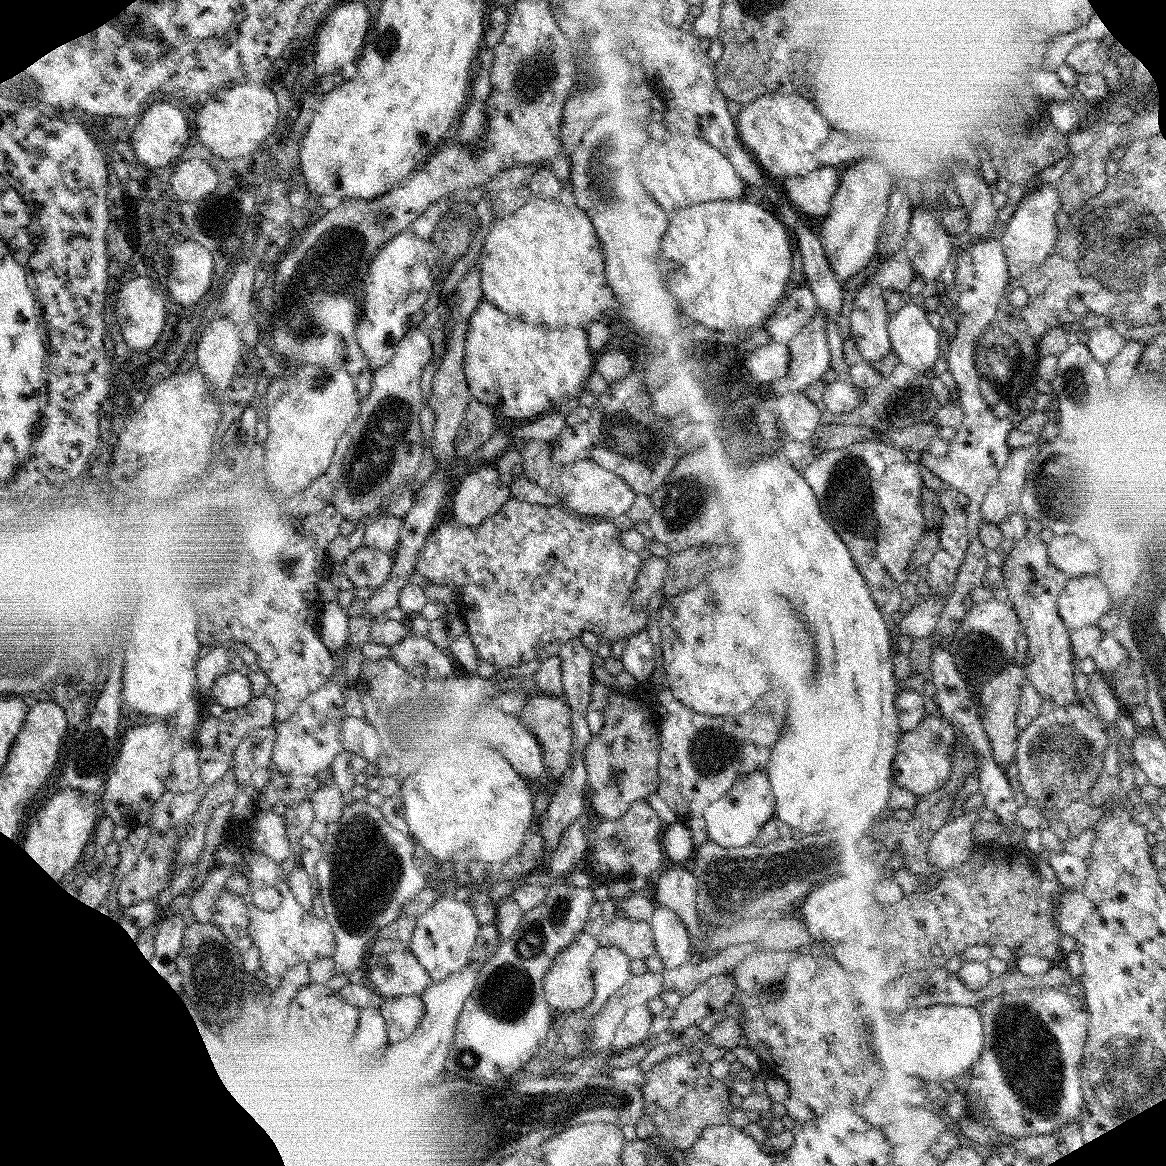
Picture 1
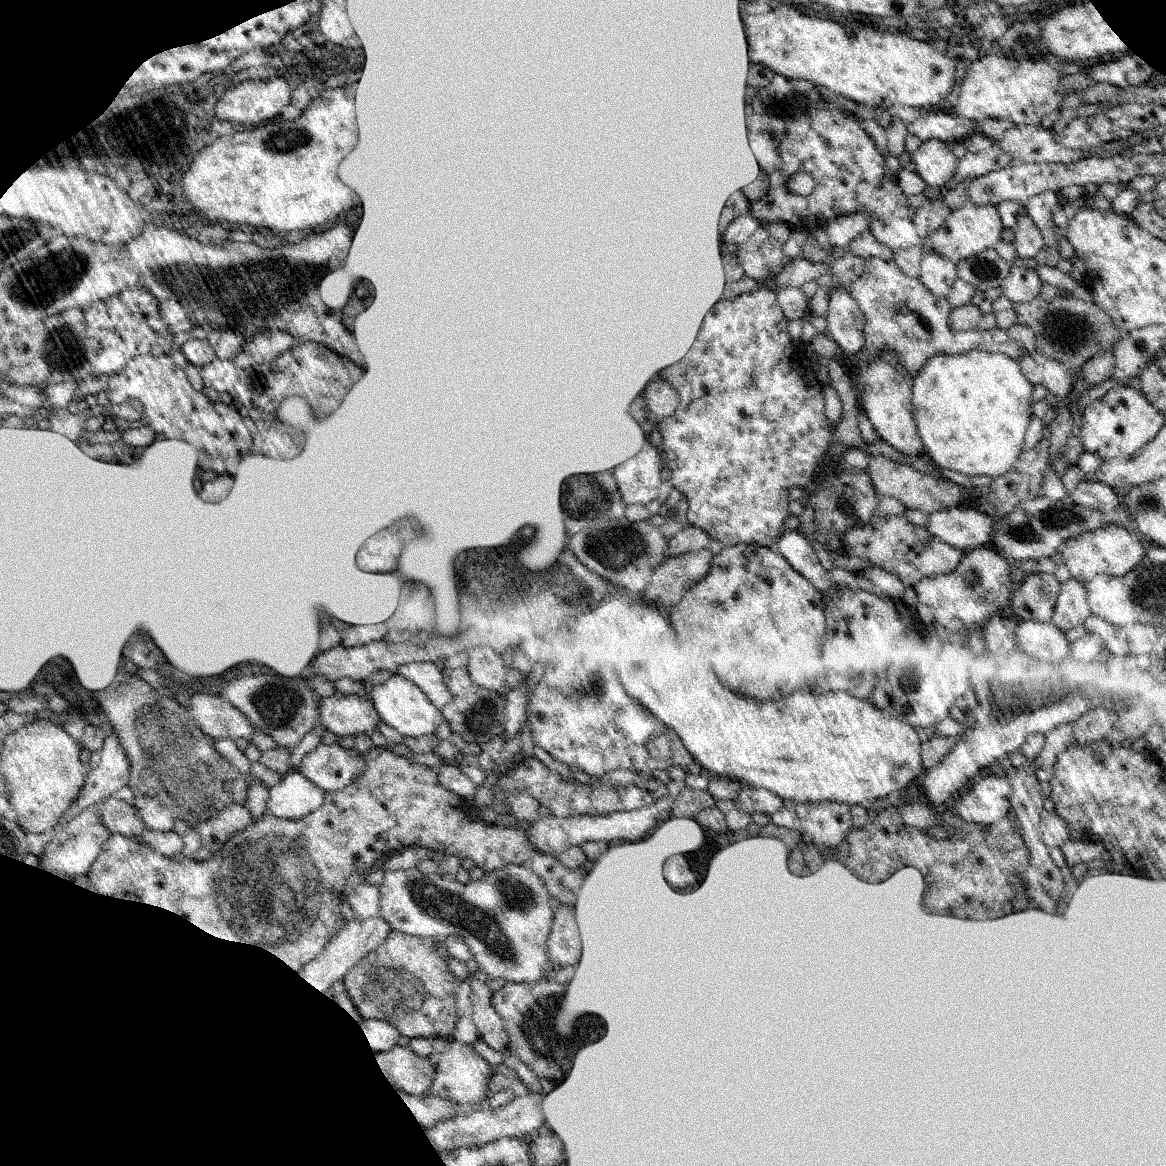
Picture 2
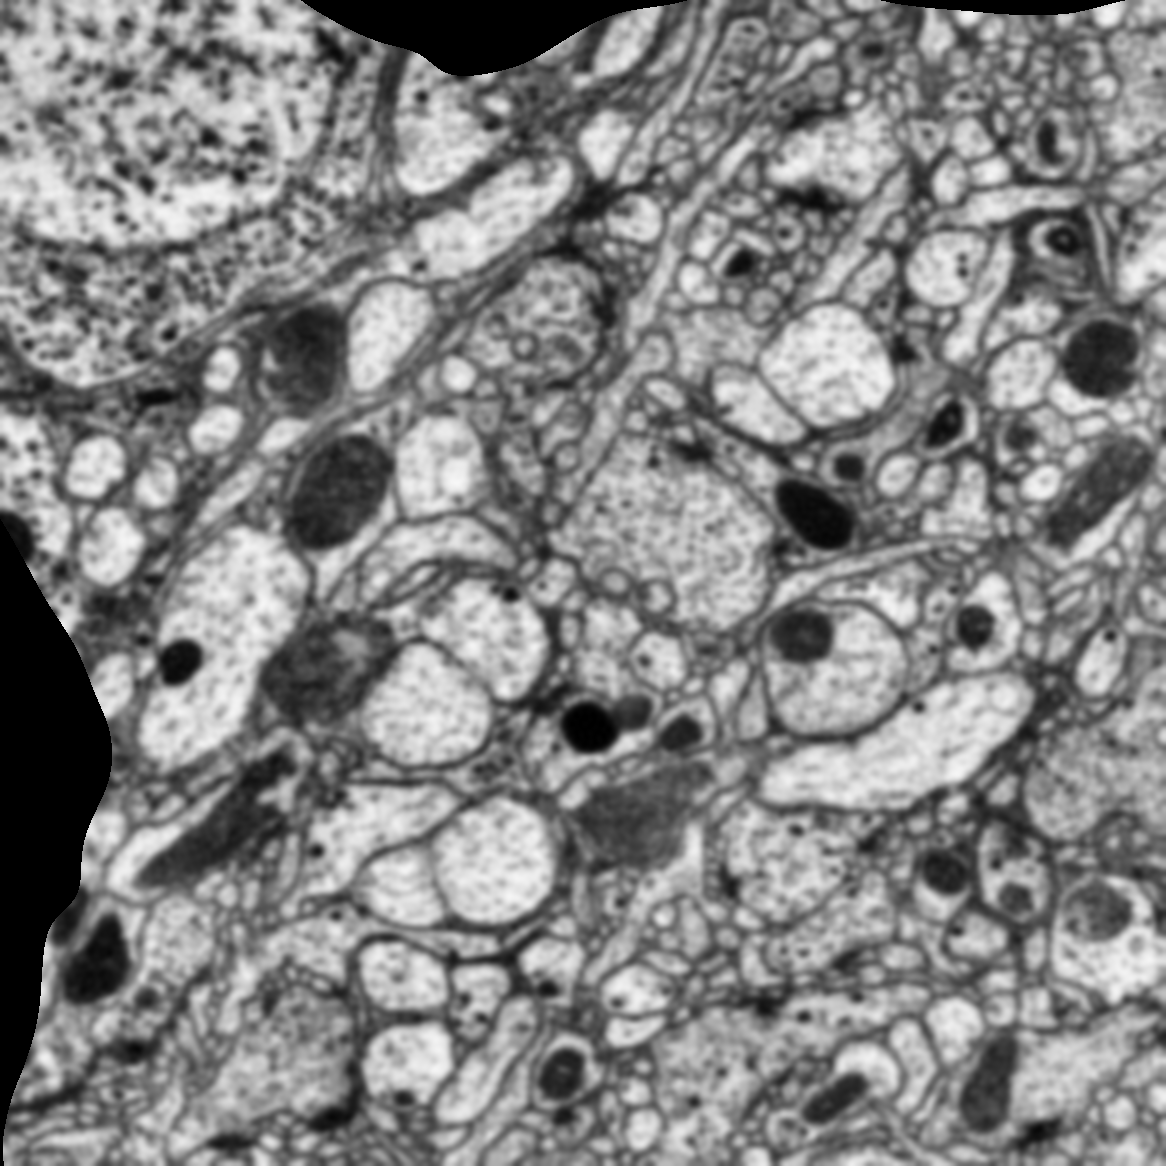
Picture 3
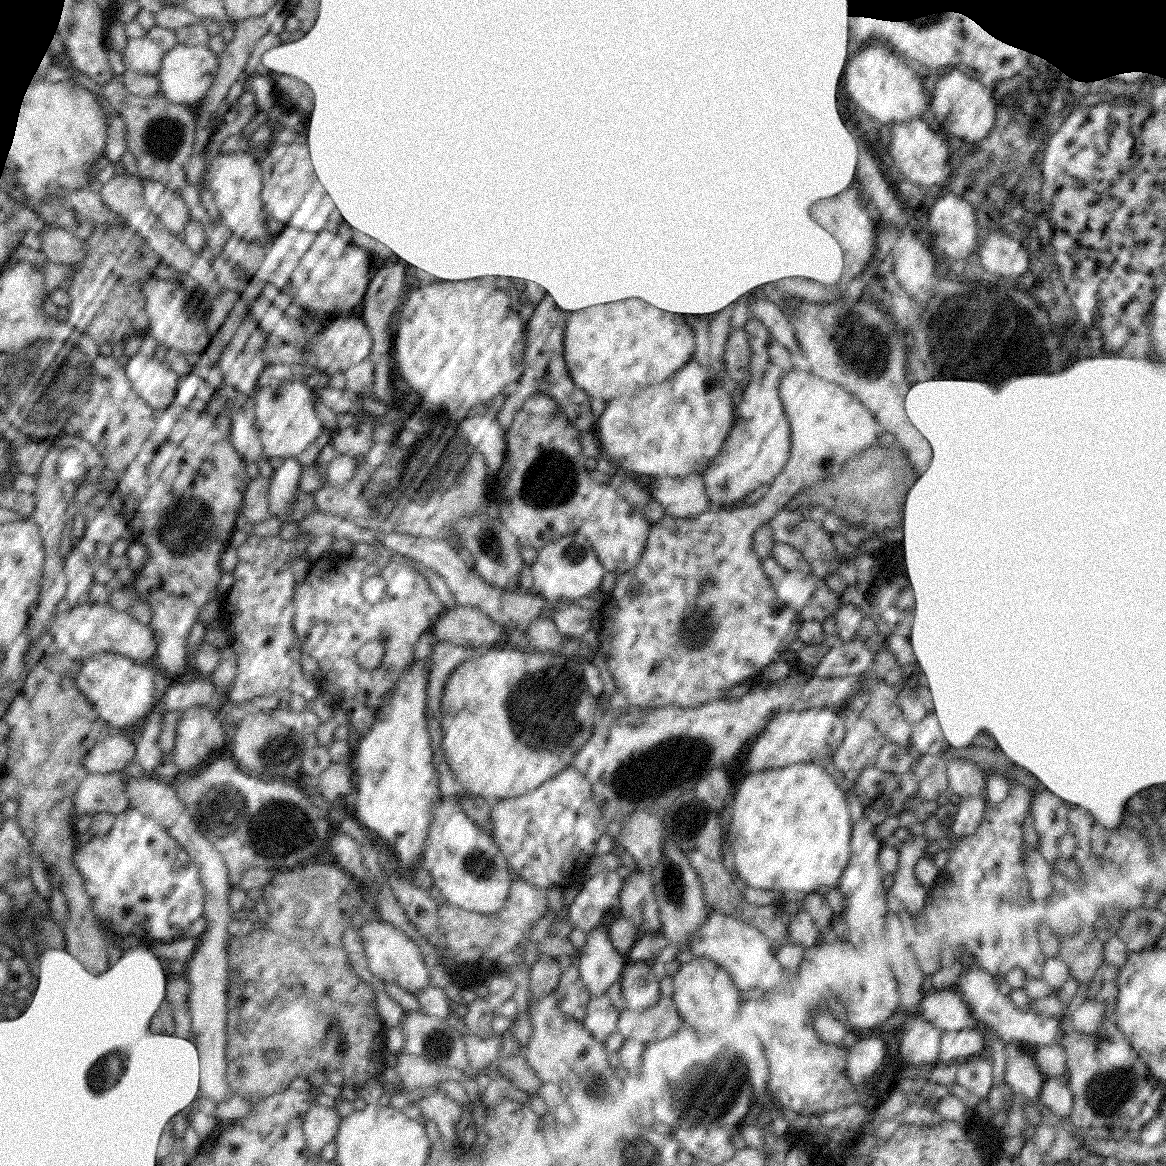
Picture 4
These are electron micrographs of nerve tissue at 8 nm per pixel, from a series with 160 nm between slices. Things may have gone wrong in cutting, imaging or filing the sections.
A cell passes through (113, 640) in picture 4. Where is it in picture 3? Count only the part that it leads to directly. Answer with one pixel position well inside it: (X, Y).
(907, 1036)

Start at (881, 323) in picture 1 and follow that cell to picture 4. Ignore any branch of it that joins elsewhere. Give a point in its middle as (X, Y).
(282, 491)

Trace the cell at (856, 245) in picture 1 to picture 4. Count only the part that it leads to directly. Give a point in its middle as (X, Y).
(233, 179)

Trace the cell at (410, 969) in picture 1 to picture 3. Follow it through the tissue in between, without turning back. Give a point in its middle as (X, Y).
(949, 182)

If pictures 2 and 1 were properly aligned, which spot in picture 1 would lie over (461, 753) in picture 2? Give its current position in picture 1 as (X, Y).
(937, 395)

